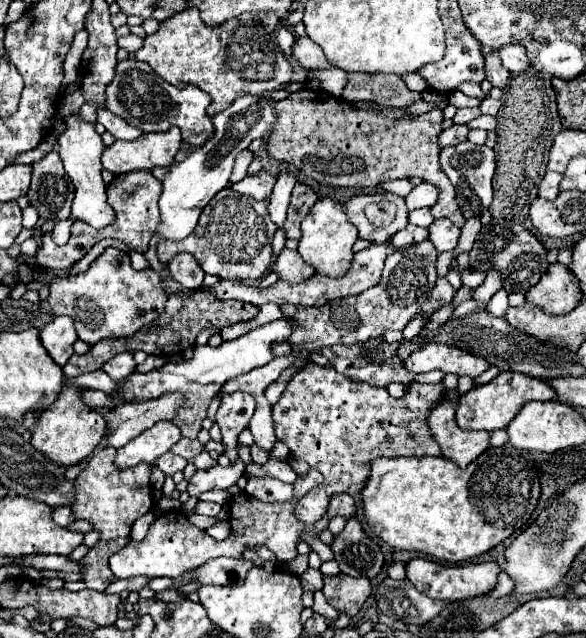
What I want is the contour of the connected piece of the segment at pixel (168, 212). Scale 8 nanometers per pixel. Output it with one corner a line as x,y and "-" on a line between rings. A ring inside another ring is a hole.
237,95
237,99
225,111
213,117
215,125
213,137
207,139
199,149
191,151
183,163
173,165
171,171
161,181
163,183
163,193
159,199
161,225
157,227
157,233
163,239
183,239
195,229
203,207
211,201
211,197
217,191
227,187
235,157
243,149
247,149
253,139
259,139
267,131
271,131
275,119
277,117
273,107
265,107
265,95

